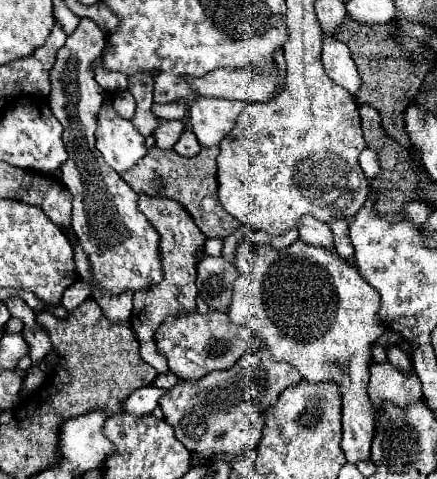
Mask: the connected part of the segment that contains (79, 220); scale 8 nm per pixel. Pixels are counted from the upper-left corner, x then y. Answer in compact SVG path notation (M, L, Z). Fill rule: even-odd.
M82 19L72 35L66 37L64 47L58 51L54 71L50 75L50 109L64 127L64 143L68 149L68 161L62 165L62 183L74 197L72 229L86 249L94 283L74 283L60 299L60 305L68 311L78 307L90 297L92 287L108 289L112 293L140 291L162 281L164 271L158 255L158 231L138 211L138 195L122 181L122 177L104 163L102 153L96 149L96 119L98 107L102 105L102 87L94 81L92 61L102 55L104 33L90 19Z

